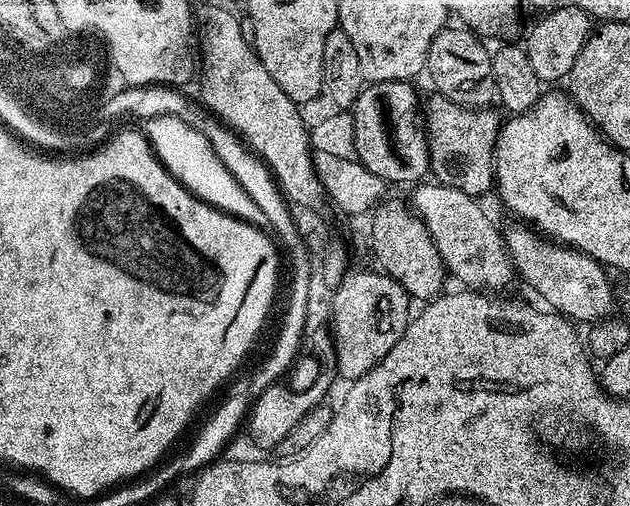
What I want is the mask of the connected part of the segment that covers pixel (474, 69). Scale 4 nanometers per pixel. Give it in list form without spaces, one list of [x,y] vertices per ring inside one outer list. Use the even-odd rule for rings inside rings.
[[[447,26],[440,34],[436,34],[436,38],[432,38],[424,69],[425,75],[427,77],[430,75],[435,93],[458,103],[460,107],[485,108],[493,105],[496,91],[494,81],[491,79],[491,49],[486,49],[481,44],[483,41],[471,29],[465,26],[457,27]]]

